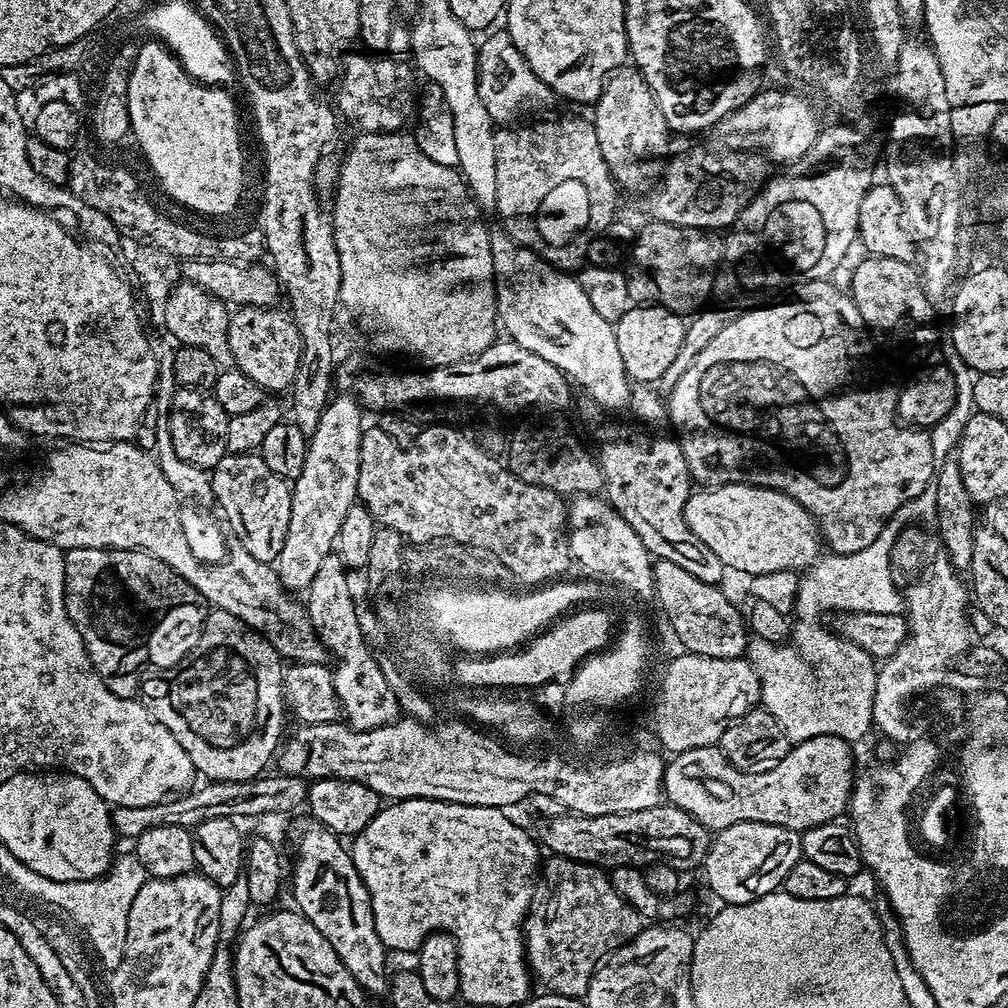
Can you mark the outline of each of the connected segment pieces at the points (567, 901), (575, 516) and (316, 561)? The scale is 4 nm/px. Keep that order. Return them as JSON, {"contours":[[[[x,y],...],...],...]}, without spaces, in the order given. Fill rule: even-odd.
{"contours":[[[[577,860],[549,861],[542,872],[549,876],[552,893],[544,904],[544,912],[529,915],[523,927],[528,967],[549,993],[584,998],[597,968],[642,930],[642,917],[614,890],[605,869]]],[[[596,494],[575,497],[567,509],[568,548],[572,551],[573,561],[588,571],[585,573],[611,581],[625,593],[637,592],[640,596],[651,597],[654,592],[654,557],[648,553],[646,546],[642,546],[642,538],[626,526],[626,518],[618,515],[607,499]]],[[[333,395],[326,410],[322,410],[322,418],[318,418],[318,426],[310,434],[306,466],[302,466],[302,474],[290,484],[292,501],[286,542],[282,542],[280,557],[274,562],[279,580],[289,592],[308,588],[322,561],[333,555],[342,521],[350,506],[358,502],[358,466],[366,427],[363,414],[362,405],[355,396]]]]}

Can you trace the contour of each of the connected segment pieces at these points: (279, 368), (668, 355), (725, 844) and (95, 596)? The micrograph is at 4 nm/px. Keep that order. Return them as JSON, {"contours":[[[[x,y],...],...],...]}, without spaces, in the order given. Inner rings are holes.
{"contours":[[[[245,304],[228,316],[228,341],[236,367],[246,374],[246,378],[254,378],[268,394],[287,393],[291,389],[304,353],[295,319],[287,311],[279,312],[278,309],[276,306],[263,308]]],[[[633,306],[615,320],[614,325],[626,374],[637,385],[651,385],[651,380],[658,382],[662,374],[670,370],[670,362],[678,358],[678,350],[682,350],[686,320],[679,312],[655,306]]],[[[738,822],[729,828],[719,829],[712,837],[712,845],[708,848],[708,853],[702,865],[702,873],[708,879],[708,888],[717,896],[724,900],[725,905],[745,904],[754,902],[766,894],[777,891],[783,885],[786,874],[790,874],[790,866],[794,866],[801,859],[800,854],[800,833],[774,826],[766,822]]],[[[84,548],[82,564],[88,576],[64,576],[68,616],[78,634],[82,634],[93,670],[118,698],[131,700],[142,688],[136,668],[142,667],[148,659],[162,659],[163,644],[168,636],[179,628],[199,625],[200,608],[204,610],[209,605],[190,582],[146,552],[131,548]]]]}

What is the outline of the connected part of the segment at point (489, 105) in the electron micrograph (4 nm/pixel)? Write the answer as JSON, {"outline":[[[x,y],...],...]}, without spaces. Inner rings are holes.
{"outline":[[[489,31],[483,37],[485,40],[479,41],[476,54],[476,85],[482,98],[482,106],[486,106],[486,114],[490,114],[490,118],[497,125],[508,126],[524,118],[519,116],[546,107],[554,100],[554,93],[546,86],[546,82],[542,82],[542,78],[538,78],[538,74],[534,74],[534,70],[530,70],[526,58],[516,49],[507,31],[496,31]]]}

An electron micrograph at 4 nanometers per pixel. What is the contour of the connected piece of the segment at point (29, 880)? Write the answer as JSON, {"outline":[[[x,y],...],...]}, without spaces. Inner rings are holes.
{"outline":[[[120,855],[113,861],[108,872],[98,879],[82,879],[74,882],[54,882],[53,879],[43,878],[42,875],[23,869],[22,874],[12,873],[10,878],[17,888],[34,896],[48,904],[49,907],[66,912],[68,918],[86,926],[86,930],[92,934],[93,942],[102,952],[108,966],[119,964],[122,954],[125,953],[126,929],[129,926],[129,912],[145,881],[147,872],[141,863],[138,863],[135,855]]]}

